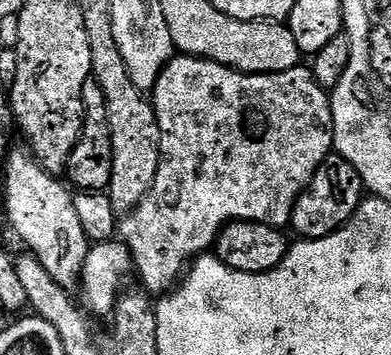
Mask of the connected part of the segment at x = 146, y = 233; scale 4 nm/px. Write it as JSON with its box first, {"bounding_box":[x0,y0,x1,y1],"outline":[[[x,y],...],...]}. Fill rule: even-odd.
{"bounding_box":[122,54,333,294],"outline":[[[183,54],[173,55],[172,61],[160,72],[156,87],[151,89],[150,100],[159,117],[161,130],[160,155],[162,157],[157,176],[135,211],[128,213],[122,220],[122,236],[132,254],[137,273],[148,276],[149,293],[167,294],[176,287],[185,275],[186,269],[198,256],[203,256],[216,243],[216,237],[226,225],[234,220],[253,220],[259,224],[270,224],[273,228],[287,229],[292,223],[292,211],[297,198],[304,193],[304,188],[314,178],[318,166],[322,166],[326,157],[333,155],[332,143],[332,102],[329,93],[312,75],[311,67],[293,66],[285,72],[252,73],[240,72],[235,68],[219,64],[218,61],[200,56]]]}

